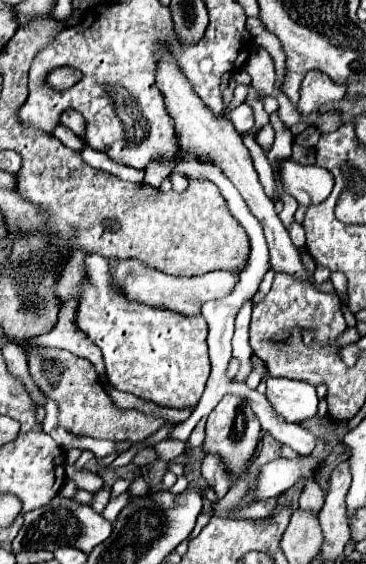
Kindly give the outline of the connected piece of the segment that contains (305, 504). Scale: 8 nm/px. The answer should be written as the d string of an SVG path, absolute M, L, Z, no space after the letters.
M305 480L305 488L303 488L301 498L299 498L299 508L317 512L317 510L321 510L323 500L325 500L325 496L323 496L319 484L315 480Z

